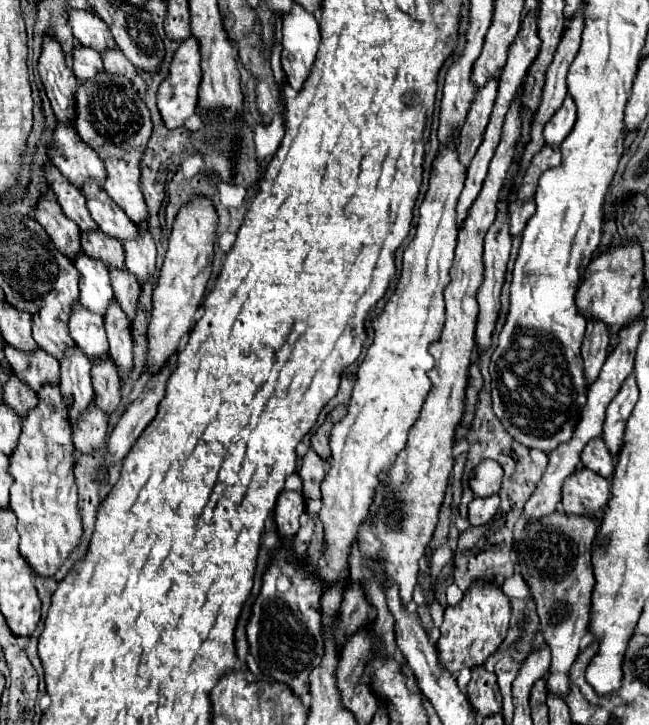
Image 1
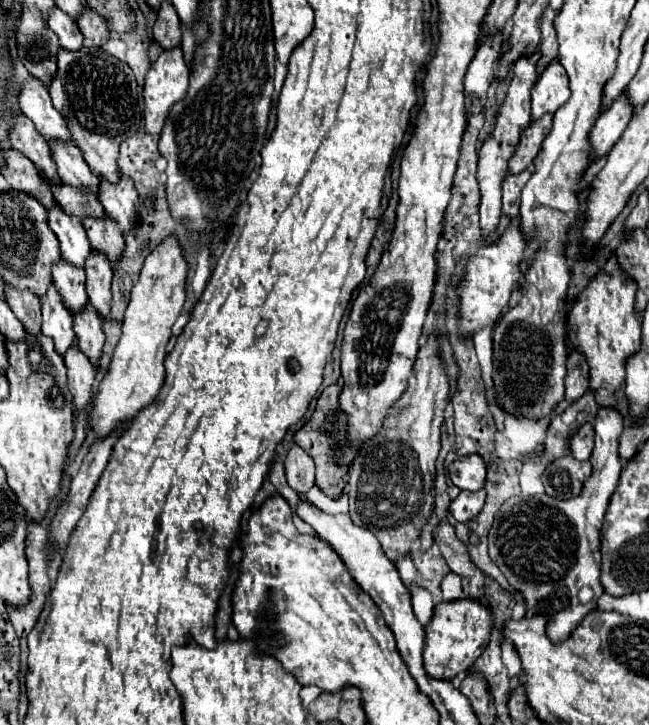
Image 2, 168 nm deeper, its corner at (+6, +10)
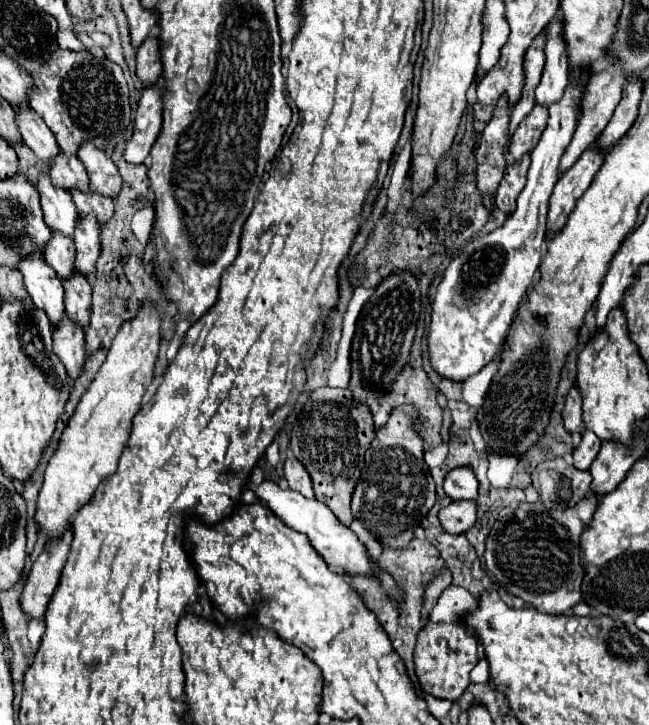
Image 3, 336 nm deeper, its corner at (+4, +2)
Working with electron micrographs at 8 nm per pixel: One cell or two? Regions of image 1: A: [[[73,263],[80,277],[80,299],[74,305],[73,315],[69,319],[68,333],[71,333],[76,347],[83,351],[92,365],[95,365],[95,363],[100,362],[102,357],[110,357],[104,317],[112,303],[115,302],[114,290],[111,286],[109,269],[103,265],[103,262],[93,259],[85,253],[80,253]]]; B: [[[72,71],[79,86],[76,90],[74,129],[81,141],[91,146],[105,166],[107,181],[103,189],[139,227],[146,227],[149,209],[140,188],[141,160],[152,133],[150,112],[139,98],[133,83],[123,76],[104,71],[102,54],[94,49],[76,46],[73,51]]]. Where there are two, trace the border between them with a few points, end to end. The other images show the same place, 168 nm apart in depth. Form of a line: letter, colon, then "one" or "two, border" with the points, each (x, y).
A: two, border (78, 302), (93, 313), (103, 317)
B: two, border (103, 71), (100, 70), (89, 80), (79, 83)

